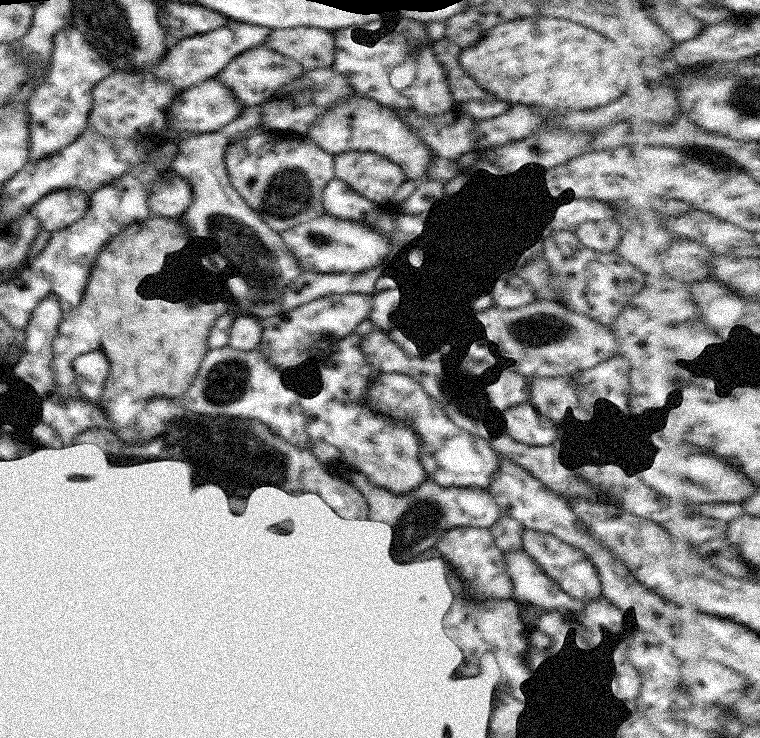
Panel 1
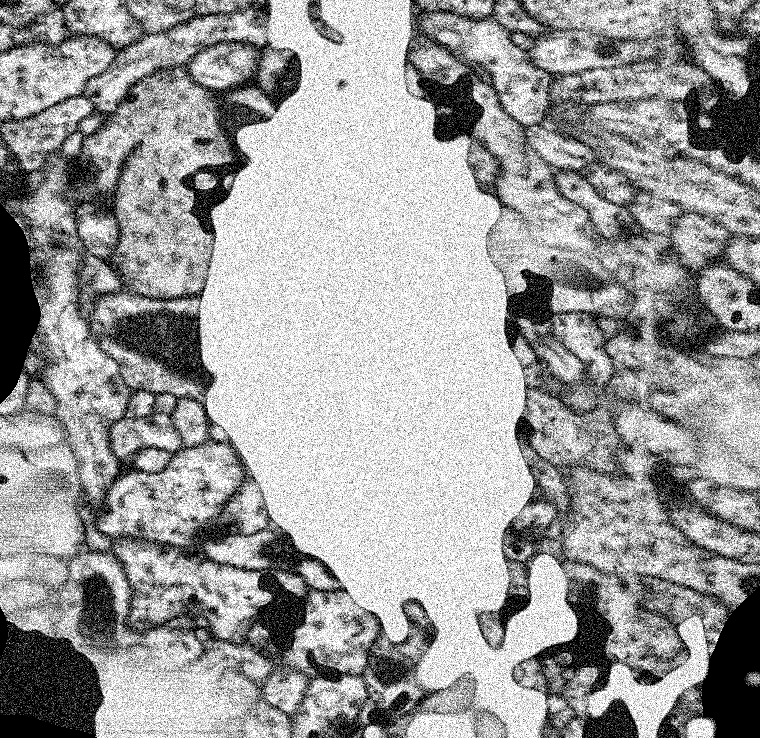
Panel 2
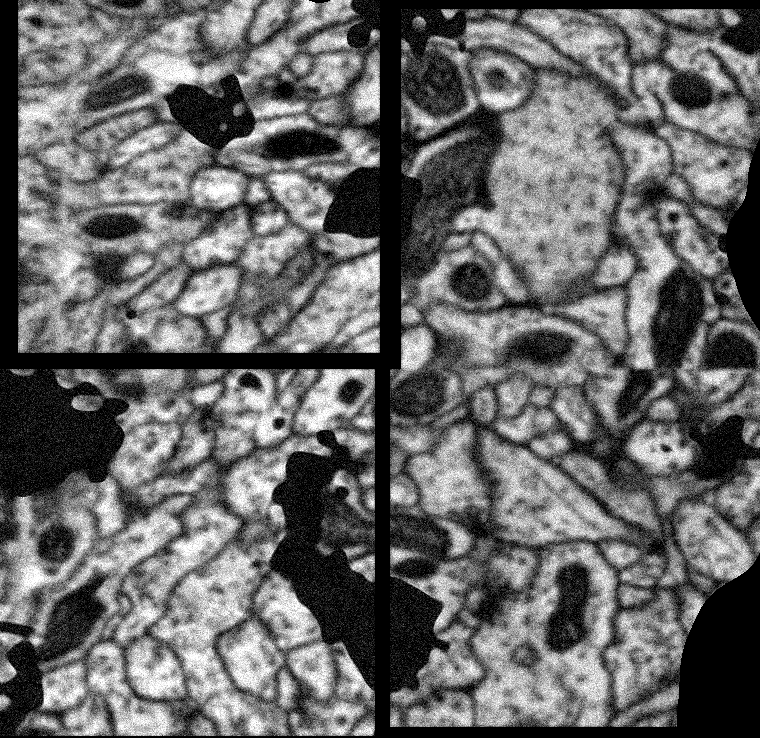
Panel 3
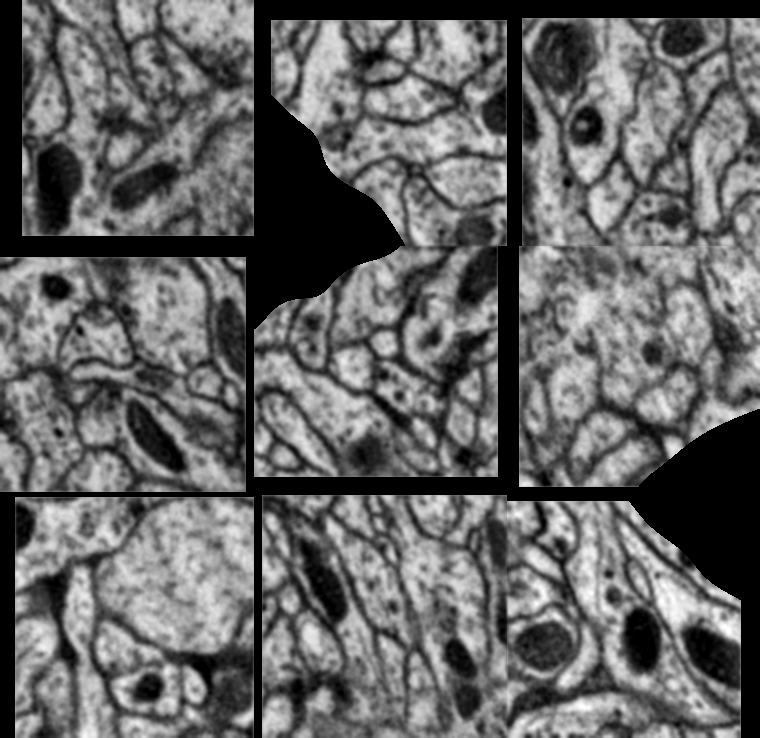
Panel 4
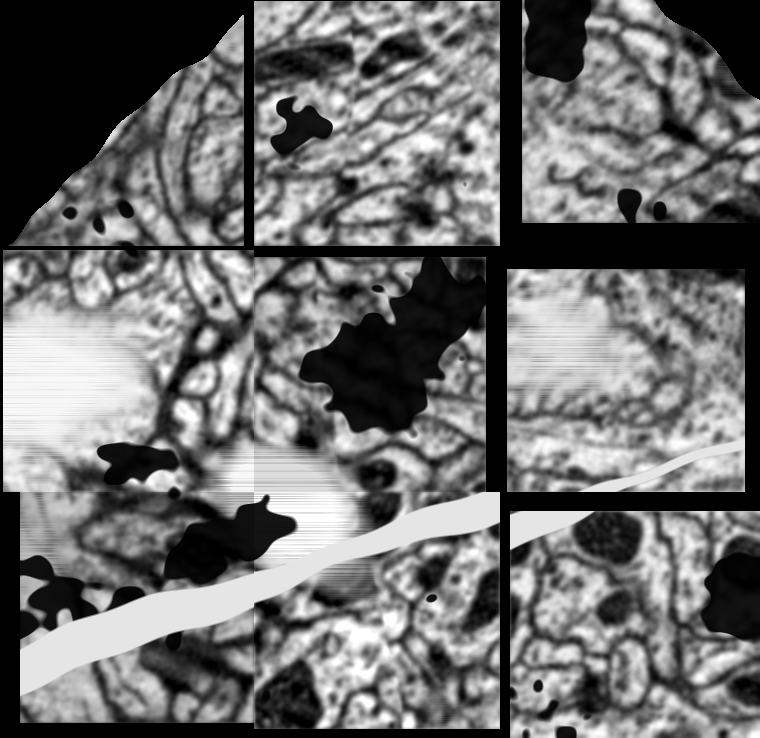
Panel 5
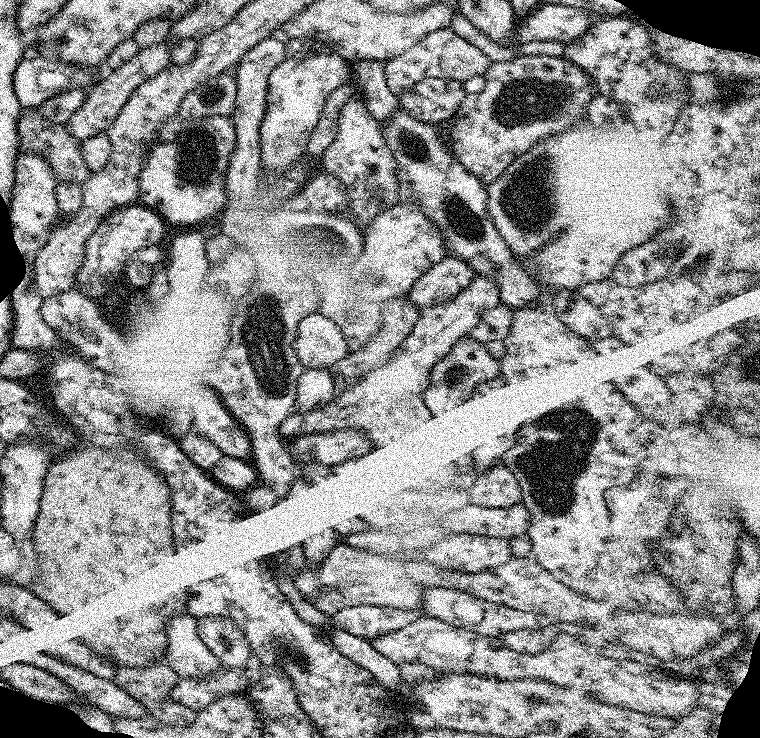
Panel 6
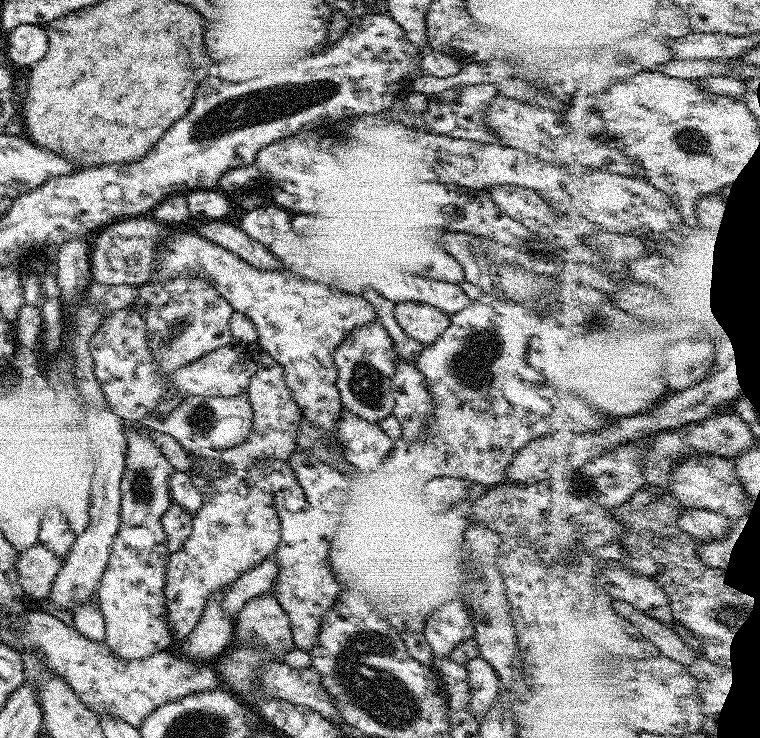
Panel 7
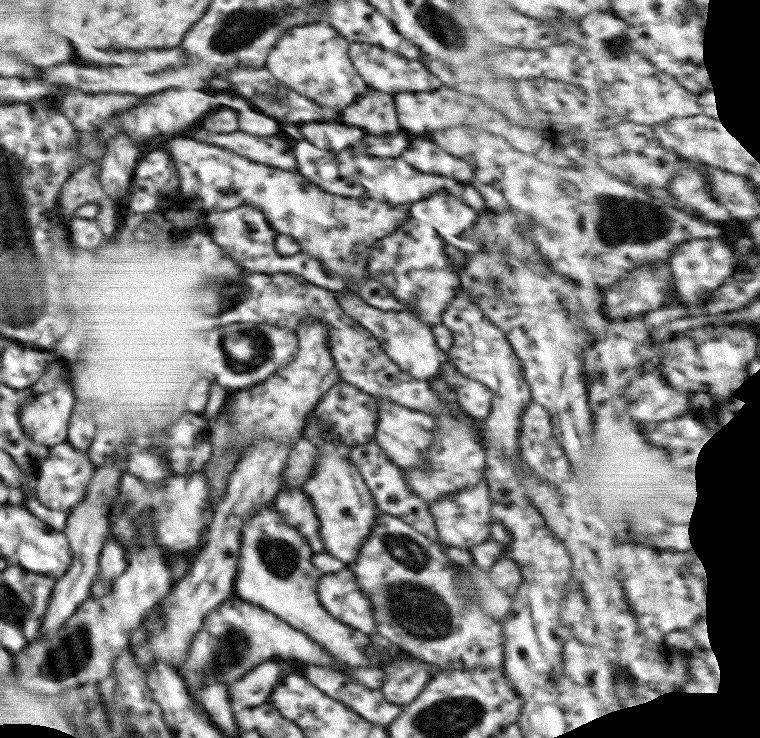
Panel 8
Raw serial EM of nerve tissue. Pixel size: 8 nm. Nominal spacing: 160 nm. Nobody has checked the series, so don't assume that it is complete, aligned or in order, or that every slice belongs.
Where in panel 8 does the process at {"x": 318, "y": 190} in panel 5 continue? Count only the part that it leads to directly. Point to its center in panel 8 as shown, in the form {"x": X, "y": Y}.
{"x": 314, "y": 60}

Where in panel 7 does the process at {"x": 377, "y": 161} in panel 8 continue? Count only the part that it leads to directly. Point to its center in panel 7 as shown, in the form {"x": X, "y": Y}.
{"x": 395, "y": 286}

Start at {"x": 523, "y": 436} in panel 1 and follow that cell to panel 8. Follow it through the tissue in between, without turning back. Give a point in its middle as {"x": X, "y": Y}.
{"x": 441, "y": 217}

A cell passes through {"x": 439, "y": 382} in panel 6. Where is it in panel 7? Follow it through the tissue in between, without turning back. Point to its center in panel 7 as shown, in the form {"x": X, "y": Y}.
{"x": 367, "y": 360}

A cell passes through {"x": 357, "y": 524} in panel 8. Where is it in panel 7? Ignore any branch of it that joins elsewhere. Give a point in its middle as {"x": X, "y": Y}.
{"x": 310, "y": 517}

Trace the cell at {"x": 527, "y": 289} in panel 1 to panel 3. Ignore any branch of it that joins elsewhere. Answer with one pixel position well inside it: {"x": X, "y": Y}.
{"x": 215, "y": 190}

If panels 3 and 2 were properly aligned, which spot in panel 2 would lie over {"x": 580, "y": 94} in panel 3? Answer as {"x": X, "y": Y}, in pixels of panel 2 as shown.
{"x": 161, "y": 68}

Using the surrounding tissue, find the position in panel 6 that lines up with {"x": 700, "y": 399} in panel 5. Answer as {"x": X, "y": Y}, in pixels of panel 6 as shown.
{"x": 695, "y": 250}

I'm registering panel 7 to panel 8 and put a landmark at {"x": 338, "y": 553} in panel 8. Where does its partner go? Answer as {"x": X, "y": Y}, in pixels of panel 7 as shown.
{"x": 315, "y": 644}

